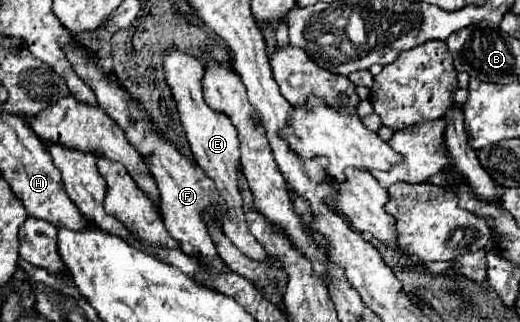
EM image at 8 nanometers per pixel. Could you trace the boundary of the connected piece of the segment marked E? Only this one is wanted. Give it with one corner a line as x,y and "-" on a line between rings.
170,49
164,57
164,71
166,71
166,81
172,87
172,93
174,93
178,111
180,111
180,121
182,121
186,139
190,143
190,149
194,153
194,159
206,171
206,175
214,181
220,197
226,201
226,215
220,217
222,231
246,257
254,261
268,259
268,253
264,251
264,247
254,239
254,235
250,235
246,215
244,215
244,203
242,203
242,193
240,193
242,167
240,167
238,131
224,113
212,111
206,105
204,91
202,91
204,67
192,55

